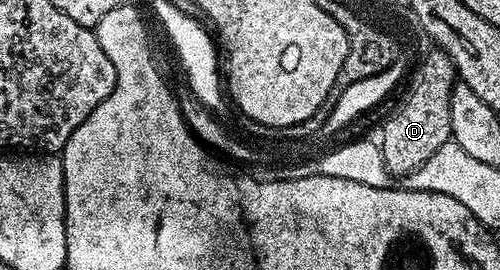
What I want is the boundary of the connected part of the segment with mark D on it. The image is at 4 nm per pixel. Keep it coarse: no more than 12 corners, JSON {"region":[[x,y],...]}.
{"region":[[433,51],[409,73],[406,101],[382,128],[398,178],[452,138],[456,71]]}

